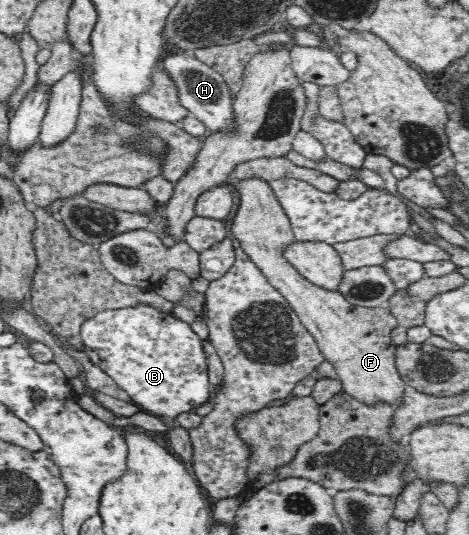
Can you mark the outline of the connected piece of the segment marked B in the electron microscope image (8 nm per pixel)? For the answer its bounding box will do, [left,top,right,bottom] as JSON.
[80,304,213,419]

